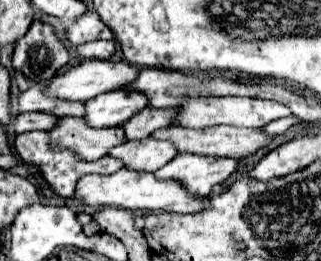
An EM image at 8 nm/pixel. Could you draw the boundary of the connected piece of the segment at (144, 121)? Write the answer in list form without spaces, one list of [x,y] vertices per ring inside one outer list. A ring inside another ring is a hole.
[[[146,107],[144,111],[136,113],[128,121],[124,121],[124,125],[120,125],[120,127],[124,129],[126,141],[136,141],[136,139],[144,139],[152,131],[156,131],[160,127],[168,127],[168,125],[172,125],[172,111]]]

